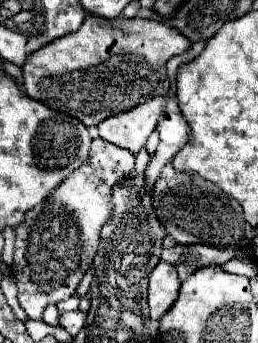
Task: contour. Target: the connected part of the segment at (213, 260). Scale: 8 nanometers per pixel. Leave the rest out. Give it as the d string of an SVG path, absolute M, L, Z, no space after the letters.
M190 244L190 246L174 246L162 252L162 260L172 264L178 270L180 280L186 280L188 274L204 268L208 264L226 264L234 258L232 250L218 250L206 244Z

